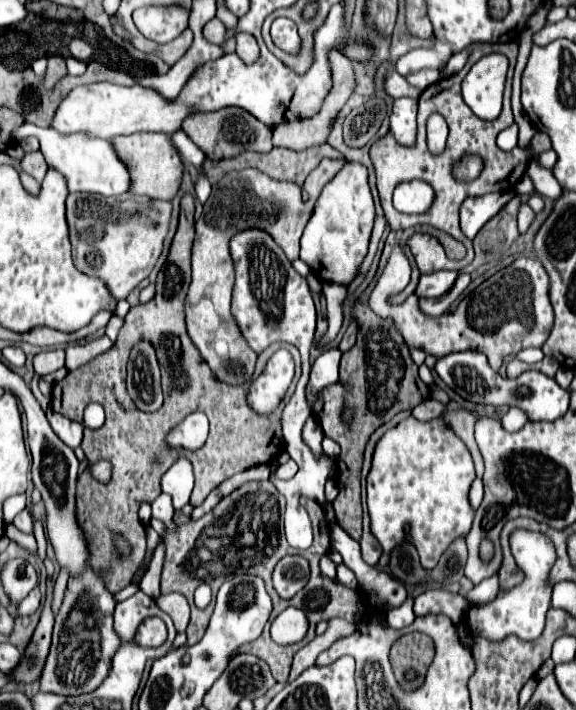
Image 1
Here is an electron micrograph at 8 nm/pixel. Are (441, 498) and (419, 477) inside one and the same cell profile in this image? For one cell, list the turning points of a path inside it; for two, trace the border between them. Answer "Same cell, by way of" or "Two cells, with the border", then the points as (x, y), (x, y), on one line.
Same cell, by way of (430, 486)

